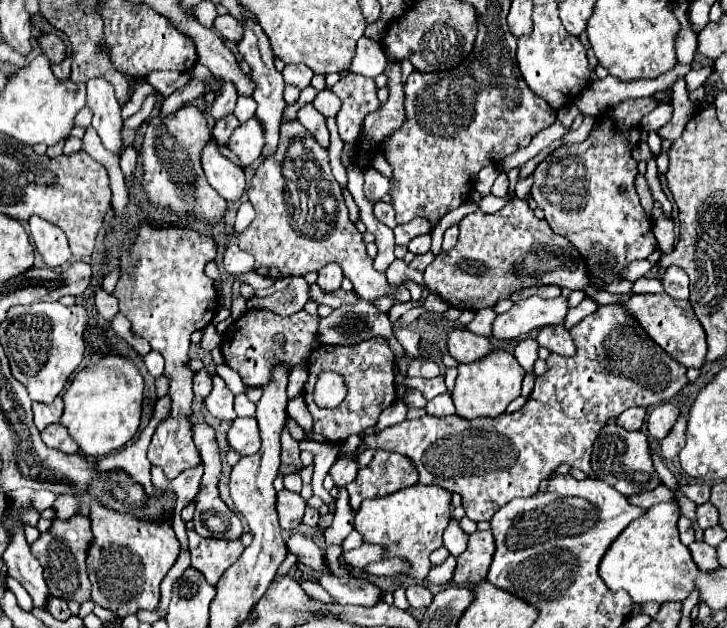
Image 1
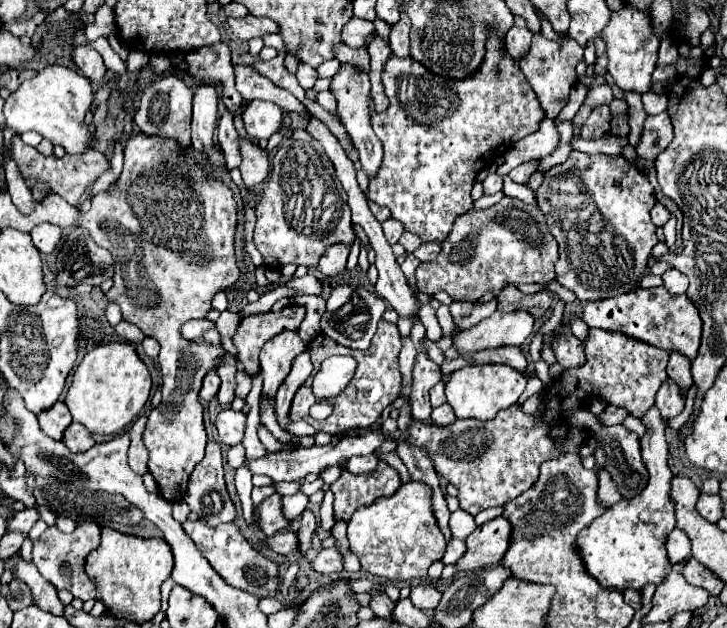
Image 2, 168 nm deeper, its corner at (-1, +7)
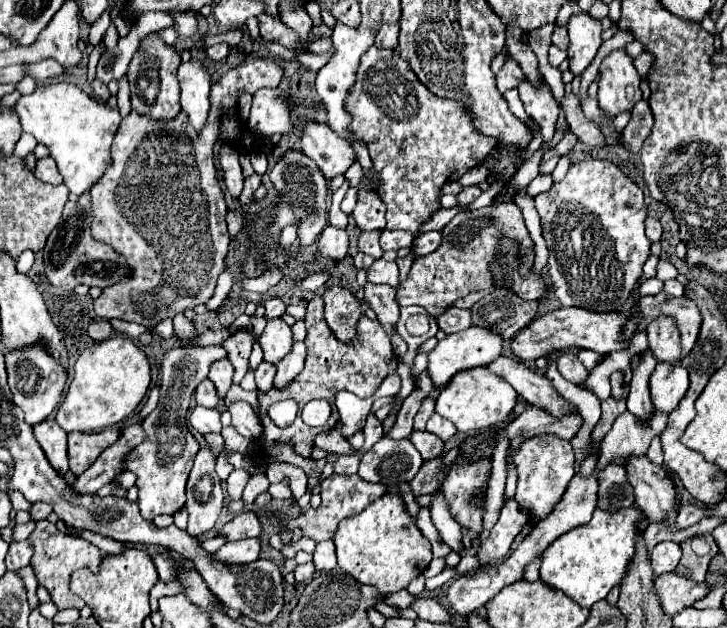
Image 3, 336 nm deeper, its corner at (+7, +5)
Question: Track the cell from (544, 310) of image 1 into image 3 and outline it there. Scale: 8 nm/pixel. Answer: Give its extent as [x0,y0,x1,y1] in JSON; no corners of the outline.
[429,325,503,387]

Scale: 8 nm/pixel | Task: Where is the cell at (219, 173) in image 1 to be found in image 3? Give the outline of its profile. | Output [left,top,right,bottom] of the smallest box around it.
[179,61,211,131]

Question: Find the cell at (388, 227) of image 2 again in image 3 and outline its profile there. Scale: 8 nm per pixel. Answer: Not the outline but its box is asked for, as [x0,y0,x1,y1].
[359,231,383,259]

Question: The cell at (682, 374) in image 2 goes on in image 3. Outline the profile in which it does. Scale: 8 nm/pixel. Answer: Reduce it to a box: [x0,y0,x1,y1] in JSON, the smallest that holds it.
[647,317,681,363]

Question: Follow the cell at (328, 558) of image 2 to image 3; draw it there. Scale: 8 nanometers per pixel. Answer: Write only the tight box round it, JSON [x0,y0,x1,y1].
[295,563,317,583]

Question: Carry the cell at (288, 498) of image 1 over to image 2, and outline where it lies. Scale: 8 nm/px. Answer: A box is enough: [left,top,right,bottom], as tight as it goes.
[255,493,289,535]

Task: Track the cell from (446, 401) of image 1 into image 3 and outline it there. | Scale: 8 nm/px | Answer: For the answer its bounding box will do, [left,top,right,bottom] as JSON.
[427,413,457,441]

